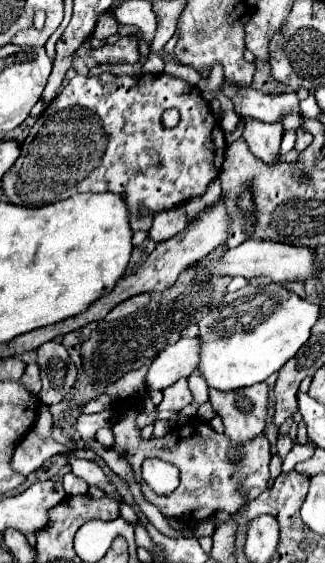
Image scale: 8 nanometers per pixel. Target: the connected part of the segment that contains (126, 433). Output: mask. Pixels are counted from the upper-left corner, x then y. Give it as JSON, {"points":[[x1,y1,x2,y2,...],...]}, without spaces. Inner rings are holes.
{"points":[[137,406,117,410,115,424,111,426,115,436,115,444,111,446,111,450,115,450,123,460,127,460,135,480,141,486,145,500,155,504,163,512,163,516,175,518,185,526,195,526,195,522,203,522,217,512,227,512,227,514,237,512,241,506,255,500,255,496,259,496,263,488,267,488,271,452,265,436,255,436,247,440,239,448,239,460,231,462,231,454,229,454,231,440,225,434,217,434,211,428,211,424,205,420,191,420,187,424,175,426,161,438,151,436,149,440,145,440,141,438,141,430,137,428,137,416,139,416],[145,458,163,458,179,466,181,470,179,492,171,492,169,496,157,496,143,480,139,480,139,468],[195,510,199,510,199,514,193,514]]}

